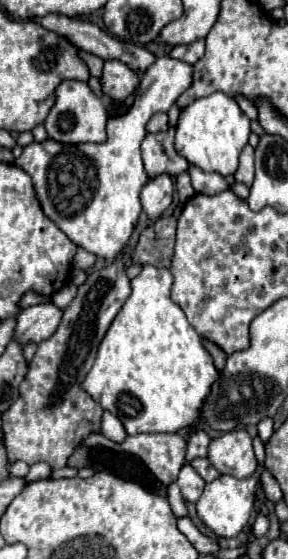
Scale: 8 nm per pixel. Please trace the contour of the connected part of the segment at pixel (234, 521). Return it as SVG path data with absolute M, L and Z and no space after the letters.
M219 476L213 482L205 484L205 490L197 502L197 514L203 520L203 524L219 536L225 538L237 536L243 530L243 526L249 522L255 502L255 484L257 484L255 476L245 480L237 480L233 476Z

